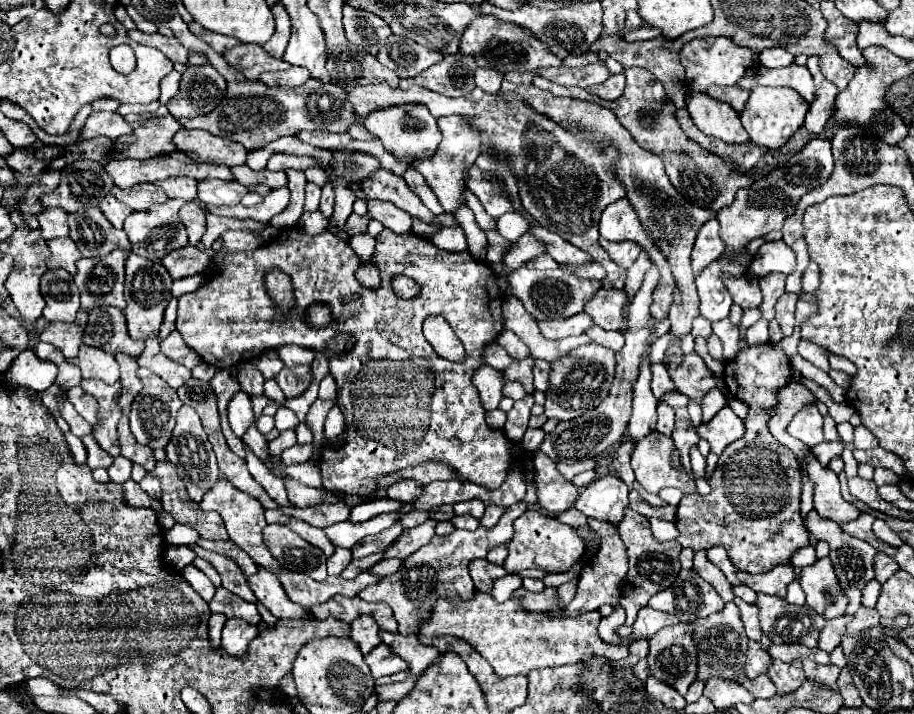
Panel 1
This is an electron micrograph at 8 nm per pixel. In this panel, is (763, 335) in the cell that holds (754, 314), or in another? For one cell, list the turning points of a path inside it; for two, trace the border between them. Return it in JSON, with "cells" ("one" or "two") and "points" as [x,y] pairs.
{"cells":"two","points":[[748,346],[748,343],[744,339],[744,335],[746,335],[746,331],[748,331],[748,328],[752,327],[752,325],[754,325],[761,317]]}

